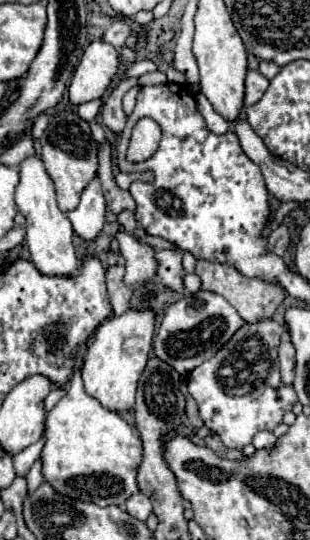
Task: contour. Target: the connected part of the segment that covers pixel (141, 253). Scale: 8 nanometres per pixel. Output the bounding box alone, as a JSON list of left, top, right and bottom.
[115,230,155,288]

